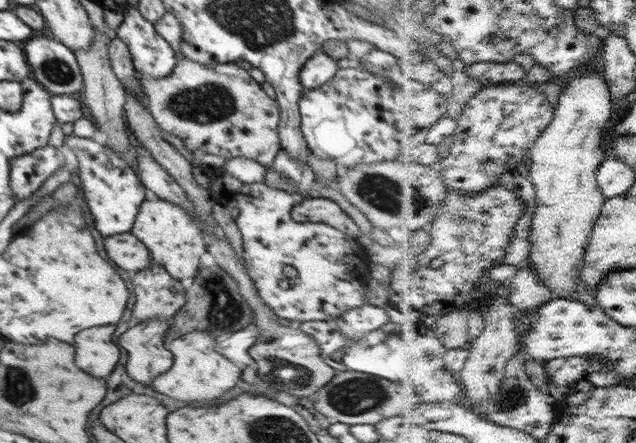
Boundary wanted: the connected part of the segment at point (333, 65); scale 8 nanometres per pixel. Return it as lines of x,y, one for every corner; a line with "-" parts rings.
317,52
305,62
301,72
299,72
303,92
317,89
319,85
327,83
335,77
338,69
337,60
325,53

